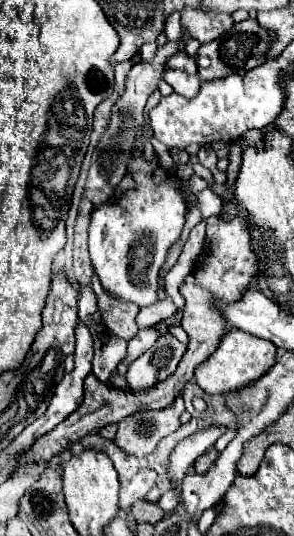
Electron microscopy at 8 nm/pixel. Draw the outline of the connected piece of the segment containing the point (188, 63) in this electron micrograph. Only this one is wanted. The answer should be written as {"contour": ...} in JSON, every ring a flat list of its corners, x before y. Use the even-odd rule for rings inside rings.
{"contour":[[184,51,182,53,176,53,174,57,170,57,168,61,166,61,166,65,168,65,168,69,180,69,180,71,186,71,186,73,190,73,190,75,196,75,196,59,194,57,188,57]]}

